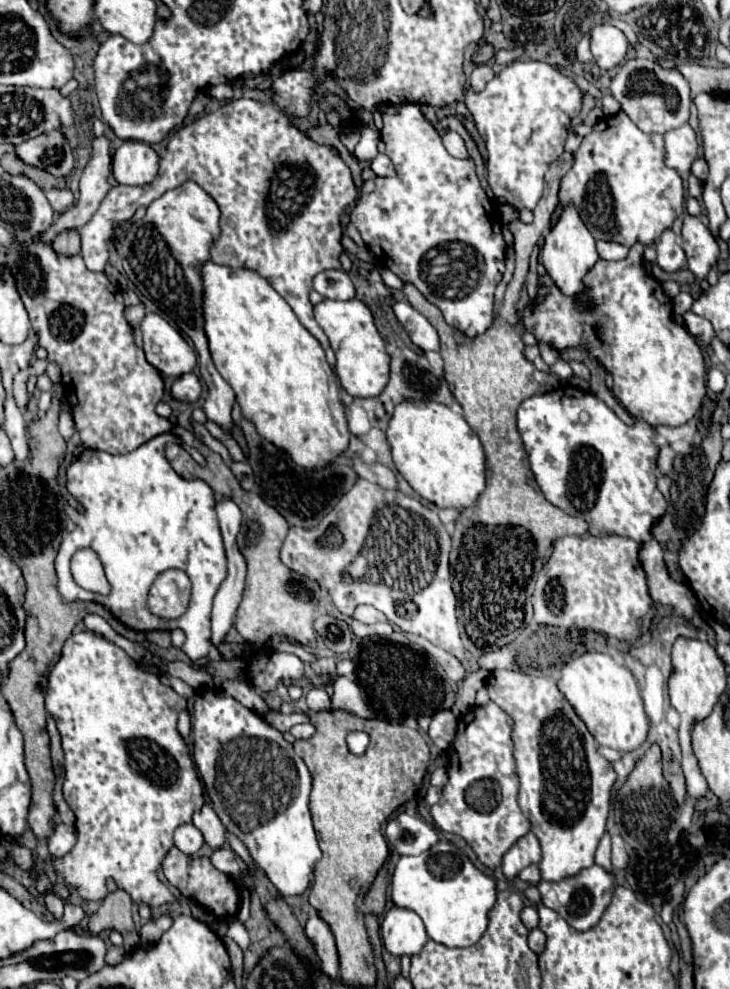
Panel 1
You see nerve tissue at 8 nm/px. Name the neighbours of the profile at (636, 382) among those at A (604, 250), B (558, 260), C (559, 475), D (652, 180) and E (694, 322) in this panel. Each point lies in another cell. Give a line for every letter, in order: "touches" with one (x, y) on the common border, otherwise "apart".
A: touches (616, 260)
B: touches (583, 282)
C: touches (645, 421)
D: touches (638, 243)
E: touches (693, 337)

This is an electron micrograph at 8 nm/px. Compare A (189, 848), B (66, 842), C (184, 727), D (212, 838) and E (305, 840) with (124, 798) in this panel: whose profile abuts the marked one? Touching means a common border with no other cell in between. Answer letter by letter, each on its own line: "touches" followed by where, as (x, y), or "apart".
A: touches (176, 828)
B: touches (75, 837)
C: touches (177, 725)
D: touches (195, 811)
E: touches (197, 771)

